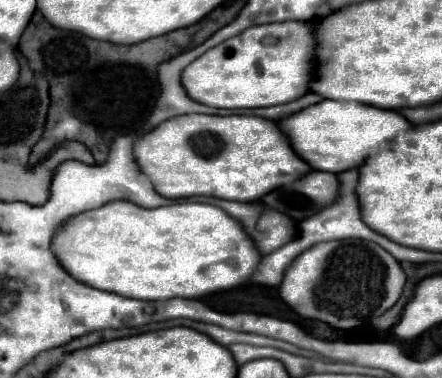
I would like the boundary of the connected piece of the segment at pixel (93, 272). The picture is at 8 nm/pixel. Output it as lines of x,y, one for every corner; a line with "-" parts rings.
110,201
100,209
92,209
70,217
52,237
52,253
58,263
72,273
76,281
90,287
120,287
116,295
144,301
166,297
156,295
210,295
240,287
254,273
254,265
262,259
252,239
246,237
242,225
226,215
220,207
204,203
172,203
166,207
144,209
130,201

